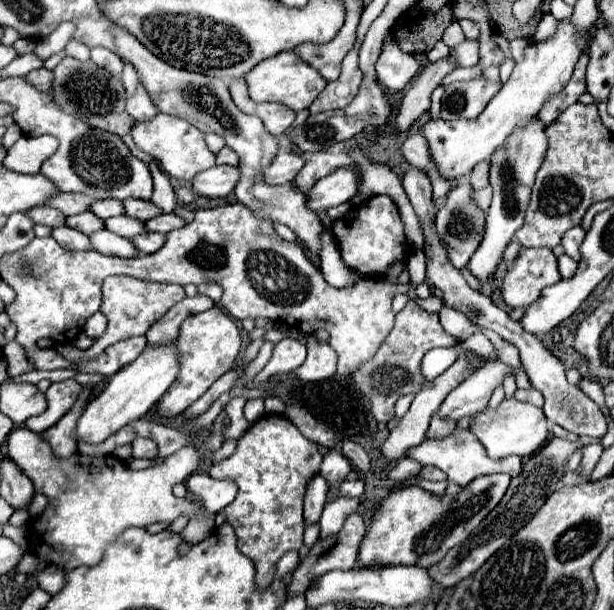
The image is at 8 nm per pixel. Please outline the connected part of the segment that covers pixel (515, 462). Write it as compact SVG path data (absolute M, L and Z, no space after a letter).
M455 429L453 435L449 435L447 439L441 439L441 441L425 439L421 445L417 445L413 451L409 451L407 457L413 457L413 459L421 461L421 465L439 467L441 471L447 473L449 481L455 481L461 487L465 487L465 483L469 483L477 475L489 475L489 473L501 471L501 473L509 473L513 477L513 475L521 473L521 457L511 455L511 457L505 457L505 459L489 459L485 455L485 449L481 447L479 439L469 429L463 429L463 431Z

